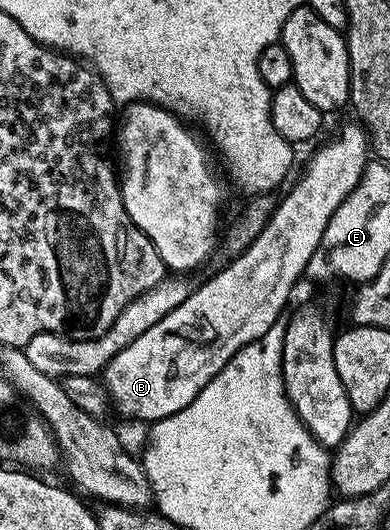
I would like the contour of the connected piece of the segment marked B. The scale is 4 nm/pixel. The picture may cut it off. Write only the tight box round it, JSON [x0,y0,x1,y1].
[103,122,370,422]

